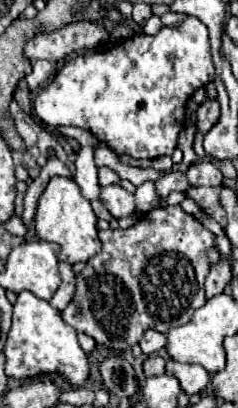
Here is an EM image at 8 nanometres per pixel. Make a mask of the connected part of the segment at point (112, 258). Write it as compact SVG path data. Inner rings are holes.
M179 205L157 207L131 229L99 231L99 239L103 243L101 253L91 257L85 269L77 275L75 297L65 307L65 311L61 311L65 323L77 331L87 333L109 349L127 351L143 337L147 329L169 333L169 329L191 321L195 309L205 305L207 299L203 283L209 273L209 259L205 251L207 247L215 245L215 235L207 231L193 215L183 213Z

